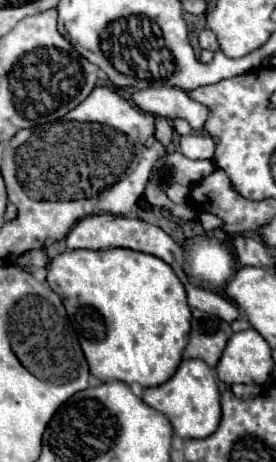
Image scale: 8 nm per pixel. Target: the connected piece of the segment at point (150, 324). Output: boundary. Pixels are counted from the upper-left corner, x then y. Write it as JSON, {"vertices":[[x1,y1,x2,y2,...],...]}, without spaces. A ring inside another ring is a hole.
{"vertices":[[74,249,50,261,48,285,62,297,94,377,100,381,118,379,128,385,140,383,144,389,162,385,172,377,178,363,182,361,182,351,188,345,192,313,186,303,184,285,168,263,148,253,136,253,132,249]]}

